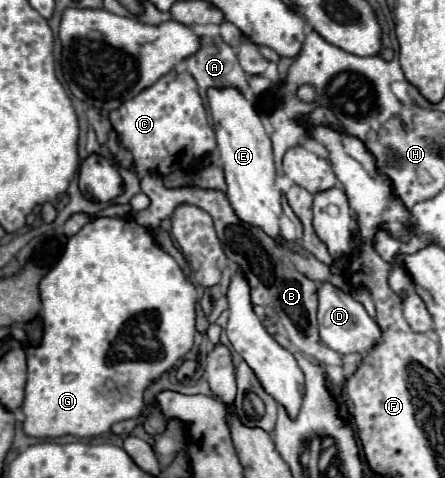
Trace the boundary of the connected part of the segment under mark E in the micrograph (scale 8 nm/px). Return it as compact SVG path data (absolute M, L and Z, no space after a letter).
M211 88L209 90L209 108L213 112L213 128L217 134L219 146L219 164L225 172L227 198L233 212L241 222L263 230L275 242L279 234L279 216L281 216L281 192L275 186L275 164L271 152L271 140L253 108L251 102L235 88Z

